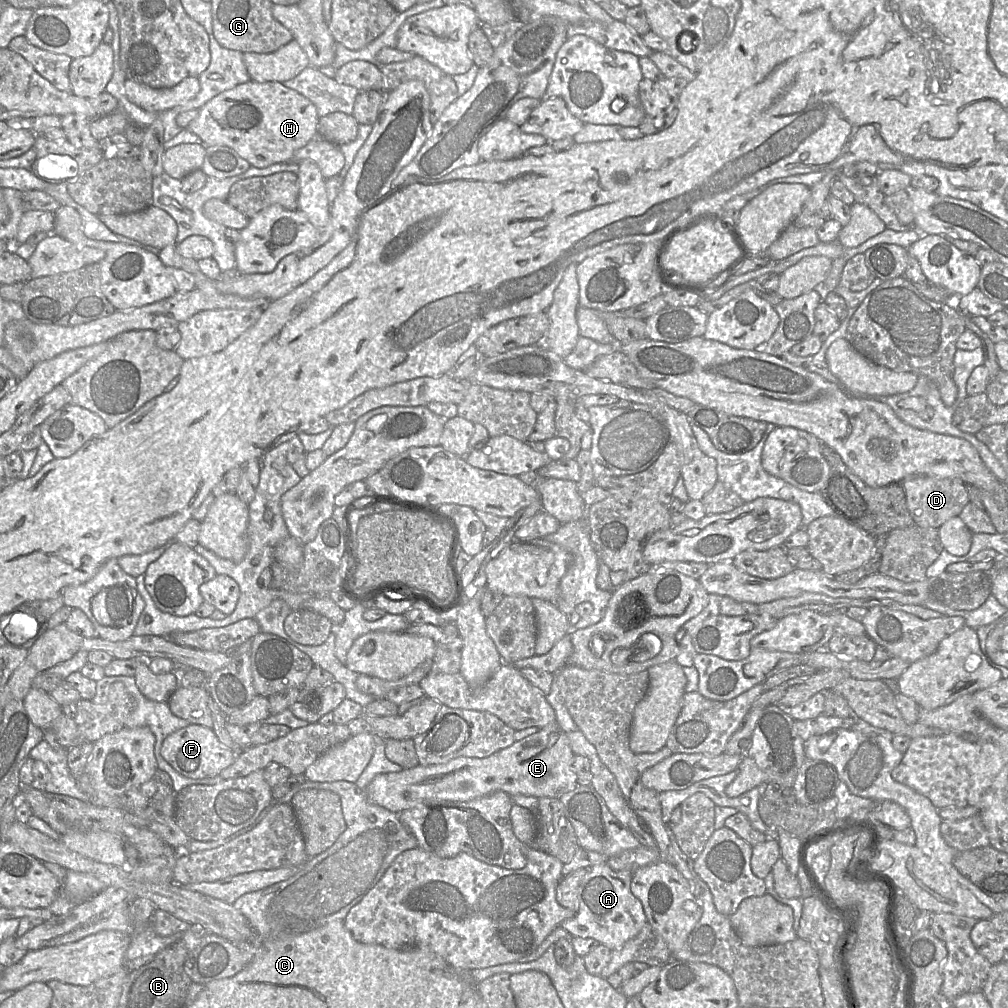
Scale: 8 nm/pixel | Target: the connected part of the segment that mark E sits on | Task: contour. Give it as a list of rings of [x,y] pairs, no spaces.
[[[556,721],[488,757],[459,757],[445,764],[419,764],[399,772],[379,774],[369,784],[367,795],[373,803],[395,813],[422,802],[465,802],[497,791],[510,796],[560,798],[578,785],[578,776],[572,769],[574,756],[567,733]]]

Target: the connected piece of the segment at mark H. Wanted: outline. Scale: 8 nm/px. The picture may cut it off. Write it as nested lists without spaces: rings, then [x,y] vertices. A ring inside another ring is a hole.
[[[249,81],[224,91],[199,109],[198,116],[187,129],[199,136],[205,147],[227,146],[236,151],[251,166],[265,168],[277,163],[292,161],[295,151],[304,147],[318,134],[319,116],[316,106],[305,96],[281,82],[259,83]]]

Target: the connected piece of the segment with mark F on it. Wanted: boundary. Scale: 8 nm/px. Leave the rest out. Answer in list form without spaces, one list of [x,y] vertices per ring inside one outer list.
[[[190,724],[172,734],[163,742],[161,748],[163,758],[181,775],[191,779],[217,776],[229,767],[237,758],[238,751],[224,746],[213,729],[206,726]]]

